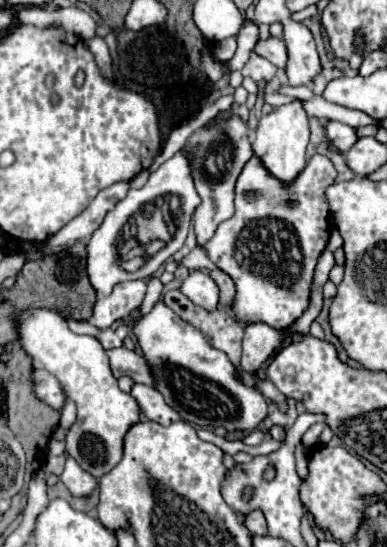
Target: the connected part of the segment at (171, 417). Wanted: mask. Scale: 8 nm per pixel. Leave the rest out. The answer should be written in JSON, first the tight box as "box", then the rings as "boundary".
{"box":[130,383,180,425],"boundary":[[[134,383],[132,385],[132,391],[130,395],[138,401],[140,405],[140,411],[152,419],[152,421],[158,421],[162,425],[168,425],[172,421],[180,421],[180,415],[166,405],[166,401],[162,399],[162,395],[150,387],[150,385],[142,385],[142,383]]]}

